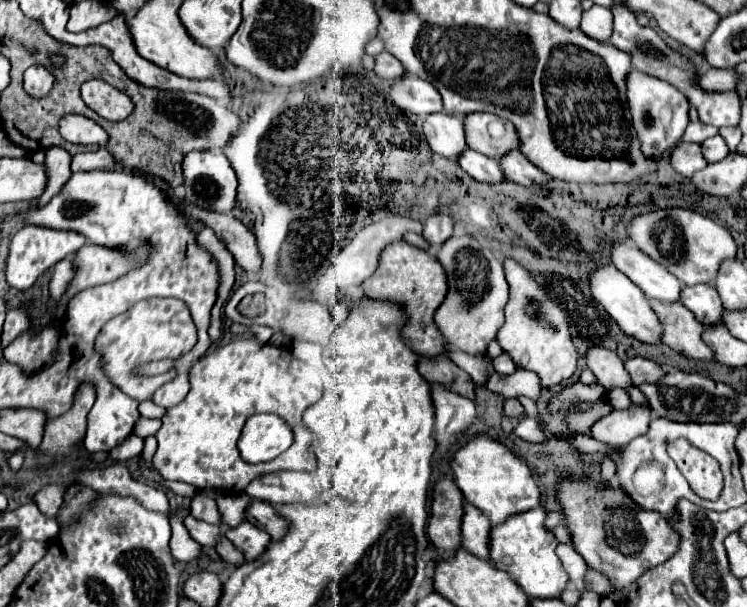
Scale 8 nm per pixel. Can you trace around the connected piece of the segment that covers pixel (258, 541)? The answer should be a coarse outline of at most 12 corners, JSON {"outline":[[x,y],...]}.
{"outline":[[250,521],[228,529],[226,537],[256,559],[270,543],[270,535]]}

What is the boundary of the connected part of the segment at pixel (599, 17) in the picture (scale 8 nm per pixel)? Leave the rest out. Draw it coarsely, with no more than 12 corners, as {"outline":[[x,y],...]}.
{"outline":[[610,9],[584,11],[580,29],[598,41],[612,33]]}

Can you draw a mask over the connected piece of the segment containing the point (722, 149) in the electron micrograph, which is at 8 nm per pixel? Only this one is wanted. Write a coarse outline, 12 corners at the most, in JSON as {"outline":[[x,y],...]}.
{"outline":[[720,135],[702,143],[708,163],[722,161],[730,153]]}

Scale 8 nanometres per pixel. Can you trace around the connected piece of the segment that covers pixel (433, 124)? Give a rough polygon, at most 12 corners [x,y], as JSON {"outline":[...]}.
{"outline":[[432,113],[424,121],[430,149],[456,159],[466,151],[460,117]]}

